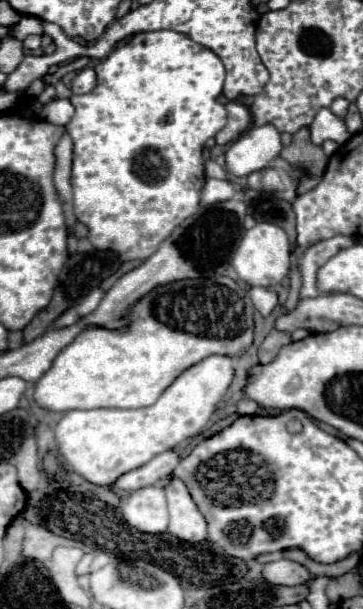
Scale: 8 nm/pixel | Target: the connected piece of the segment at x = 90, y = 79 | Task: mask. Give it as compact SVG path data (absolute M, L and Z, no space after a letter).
M83 69L83 71L79 71L77 77L73 79L71 91L73 91L73 95L83 95L83 93L89 93L95 85L97 85L95 71L93 71L93 69Z

